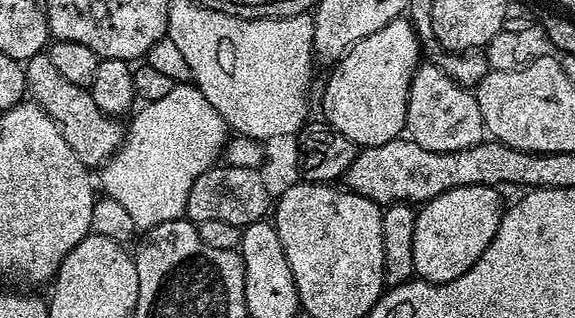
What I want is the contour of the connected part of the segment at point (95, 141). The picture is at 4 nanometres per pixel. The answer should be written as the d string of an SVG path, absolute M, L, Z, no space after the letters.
M47 52L31 57L24 65L24 74L28 80L28 93L31 100L44 108L62 131L62 139L70 143L70 151L78 155L82 164L89 167L103 167L120 150L126 132L123 124L115 117L110 117L94 103L91 92L82 87L74 87L50 63Z

